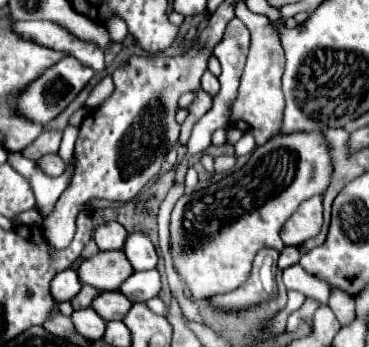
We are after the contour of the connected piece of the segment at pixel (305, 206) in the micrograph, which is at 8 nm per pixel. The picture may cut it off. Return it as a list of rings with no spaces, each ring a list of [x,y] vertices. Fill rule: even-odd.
[[[317,194],[305,200],[297,212],[285,222],[281,238],[285,246],[299,246],[309,238],[315,238],[323,226],[323,196]]]

